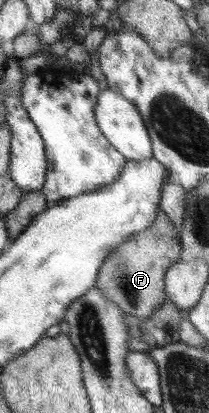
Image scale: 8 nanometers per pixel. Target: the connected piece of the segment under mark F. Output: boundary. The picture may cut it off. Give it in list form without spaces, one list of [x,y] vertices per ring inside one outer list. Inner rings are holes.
[[[160,211],[149,229],[131,236],[114,249],[102,265],[95,285],[104,292],[108,300],[118,304],[124,313],[134,315],[143,321],[167,300],[164,275],[171,266],[184,258],[180,242],[178,231]]]

